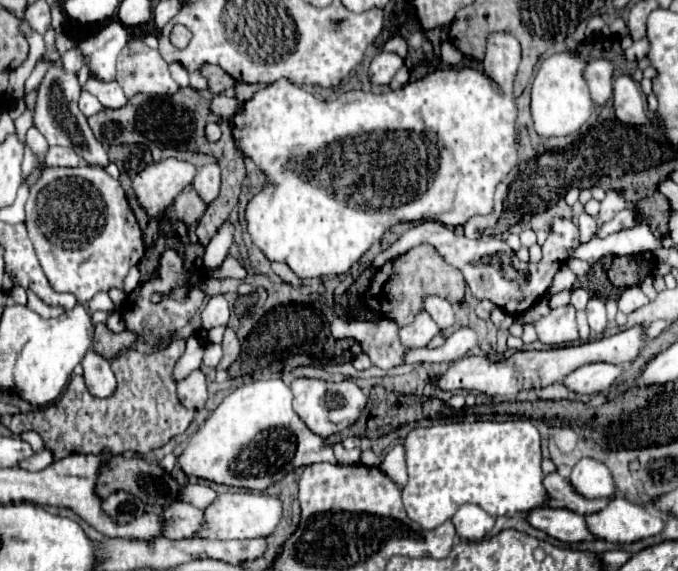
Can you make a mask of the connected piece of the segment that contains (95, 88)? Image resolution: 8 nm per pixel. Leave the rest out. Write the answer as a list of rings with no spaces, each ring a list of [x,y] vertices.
[[[90,75],[88,81],[84,83],[84,91],[98,97],[98,101],[102,105],[106,105],[108,109],[118,109],[126,103],[126,97],[116,81],[102,81],[102,79]]]

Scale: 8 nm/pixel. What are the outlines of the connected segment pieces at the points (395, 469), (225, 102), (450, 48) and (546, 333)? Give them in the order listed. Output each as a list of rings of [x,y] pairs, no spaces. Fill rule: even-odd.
[[[403,444],[395,445],[383,458],[380,469],[394,481],[398,481],[400,487],[404,487],[408,479],[405,453]]]
[[[216,95],[210,103],[210,111],[216,117],[226,119],[226,121],[230,121],[240,111],[240,107],[242,107],[242,103],[236,97],[226,97],[226,95]]]
[[[442,43],[442,51],[440,51],[440,59],[446,65],[458,65],[462,61],[462,53],[452,45],[452,43]]]
[[[564,305],[552,309],[546,317],[536,323],[538,339],[546,345],[564,345],[578,339],[576,327],[576,309],[572,305]]]

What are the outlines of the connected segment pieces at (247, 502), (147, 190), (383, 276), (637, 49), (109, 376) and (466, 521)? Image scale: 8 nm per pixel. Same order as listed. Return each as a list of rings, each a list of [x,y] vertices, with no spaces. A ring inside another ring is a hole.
[[[222,493],[208,507],[204,507],[206,521],[194,537],[202,539],[256,539],[274,531],[282,517],[282,503],[278,497],[266,497],[260,493]]]
[[[168,157],[144,167],[134,179],[134,193],[148,215],[160,215],[174,197],[192,183],[196,167],[192,163]]]
[[[418,245],[408,253],[404,253],[402,257],[396,257],[394,261],[388,261],[378,269],[366,293],[366,303],[374,311],[394,319],[400,327],[404,327],[414,319],[416,313],[422,311],[422,299],[426,295],[440,295],[452,303],[462,301],[464,279],[462,279],[462,273],[458,273],[458,269],[454,269],[452,265],[446,265],[446,261],[438,257],[438,251],[432,245]]]
[[[642,37],[640,41],[636,41],[630,49],[626,49],[624,51],[624,55],[626,55],[626,59],[630,59],[630,61],[640,61],[642,57],[646,57],[648,55],[648,51],[650,51],[650,41],[646,39],[646,37]]]
[[[90,347],[84,361],[82,361],[82,367],[84,367],[86,387],[94,397],[104,399],[104,397],[114,395],[114,389],[118,383],[116,383],[112,369],[110,369],[108,359],[104,359],[100,353],[94,353],[94,349]]]
[[[462,505],[452,517],[456,533],[464,541],[480,541],[494,527],[494,517],[488,515],[478,505]]]

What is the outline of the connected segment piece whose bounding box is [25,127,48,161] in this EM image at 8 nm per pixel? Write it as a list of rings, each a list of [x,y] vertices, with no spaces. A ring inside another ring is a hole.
[[[32,127],[26,135],[25,145],[30,147],[39,161],[44,161],[44,155],[48,151],[48,143],[46,139],[40,135],[40,131],[36,127]]]

